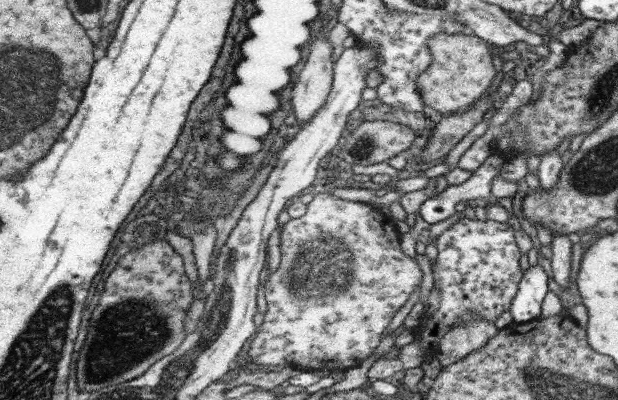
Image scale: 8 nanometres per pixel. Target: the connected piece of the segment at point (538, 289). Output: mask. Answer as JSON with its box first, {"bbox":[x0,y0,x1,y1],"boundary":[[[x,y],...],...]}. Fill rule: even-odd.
{"bbox":[507,264,548,323],"boundary":[[[538,264],[529,266],[521,275],[516,293],[507,309],[513,323],[526,323],[540,316],[541,303],[548,293],[546,281],[548,277]]]}

